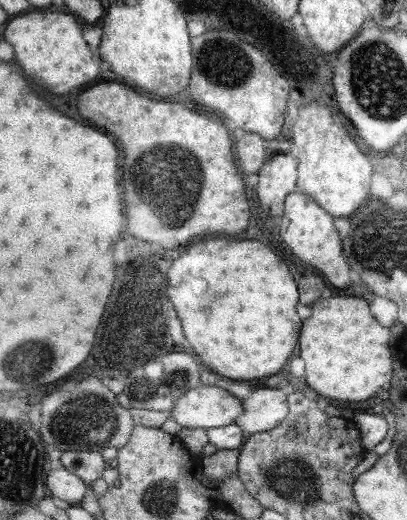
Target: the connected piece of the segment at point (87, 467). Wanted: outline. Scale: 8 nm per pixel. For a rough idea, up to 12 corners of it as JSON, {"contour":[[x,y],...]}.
{"contour":[[63,452],[61,462],[89,486],[106,469],[102,455]]}

